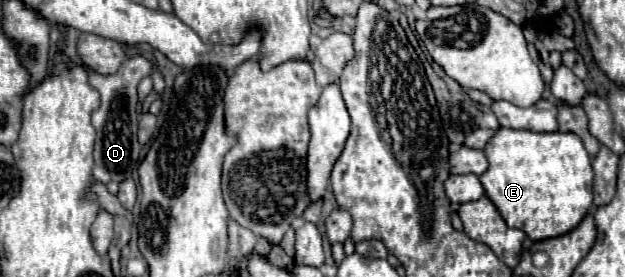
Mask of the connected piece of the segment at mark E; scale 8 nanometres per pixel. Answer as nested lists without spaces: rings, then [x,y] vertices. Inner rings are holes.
[[[499,128],[493,134],[493,140],[489,140],[489,144],[483,148],[483,152],[489,162],[489,168],[485,170],[485,174],[481,174],[485,194],[493,200],[507,226],[523,230],[531,240],[545,240],[567,234],[593,208],[591,158],[577,134]]]

